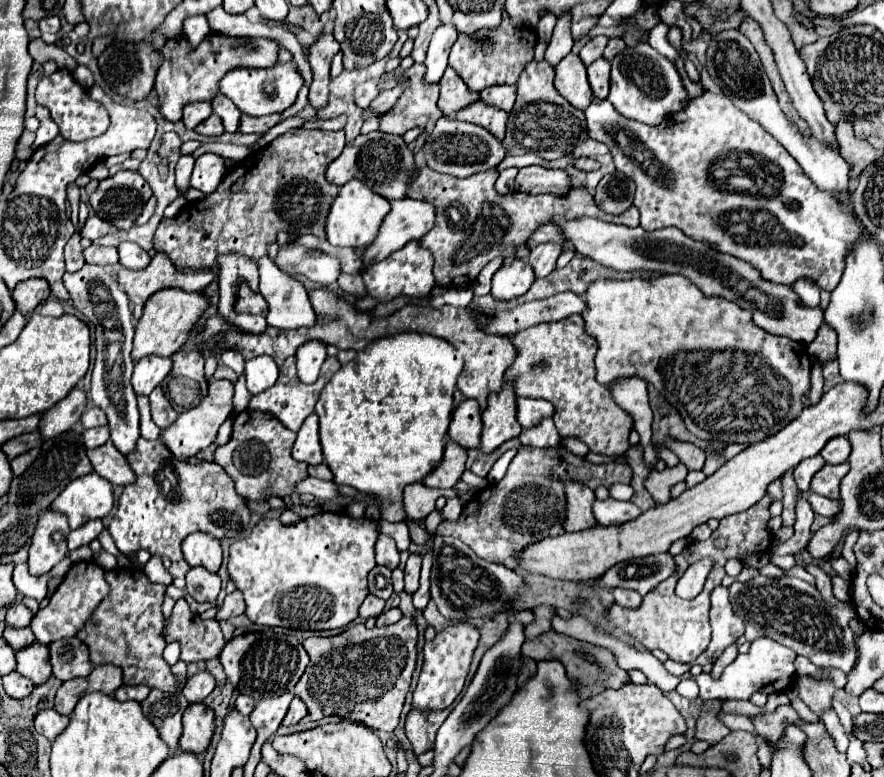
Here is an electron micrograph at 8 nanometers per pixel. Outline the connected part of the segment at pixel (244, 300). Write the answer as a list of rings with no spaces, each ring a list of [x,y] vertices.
[[[240,288],[238,302],[236,302],[234,308],[236,308],[236,312],[266,316],[266,300],[260,294],[250,292],[250,288]]]

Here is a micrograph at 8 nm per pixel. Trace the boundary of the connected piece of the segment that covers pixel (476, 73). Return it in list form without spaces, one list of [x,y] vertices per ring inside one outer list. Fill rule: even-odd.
[[[502,10],[502,22],[496,30],[478,32],[472,38],[460,34],[450,50],[450,66],[462,76],[466,86],[474,92],[482,92],[494,84],[516,84],[524,66],[534,58],[534,46],[538,42],[536,30],[526,26],[514,26],[506,10]]]

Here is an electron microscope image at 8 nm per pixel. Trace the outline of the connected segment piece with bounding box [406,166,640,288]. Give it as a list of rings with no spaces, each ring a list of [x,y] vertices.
[[[428,166],[416,170],[416,174],[408,182],[408,198],[426,200],[434,204],[436,224],[434,228],[420,238],[420,246],[430,250],[434,256],[434,280],[440,288],[450,286],[472,286],[480,274],[480,270],[496,256],[514,258],[514,248],[518,244],[526,244],[530,232],[540,224],[550,224],[554,216],[564,216],[572,220],[576,216],[594,216],[606,222],[638,226],[638,208],[630,206],[620,216],[610,216],[602,212],[590,194],[584,188],[572,188],[568,196],[550,196],[550,194],[524,194],[512,192],[508,196],[500,196],[494,190],[494,182],[498,178],[498,170],[490,168],[486,172],[478,172],[468,178],[454,178],[446,174],[438,174]]]

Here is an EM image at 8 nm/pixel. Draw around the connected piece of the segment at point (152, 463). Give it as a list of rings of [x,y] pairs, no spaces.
[[[160,440],[136,442],[136,448],[126,456],[136,474],[136,482],[124,486],[118,502],[118,512],[108,530],[118,550],[134,560],[138,550],[148,550],[172,562],[182,560],[180,544],[192,532],[208,532],[216,538],[240,538],[248,530],[250,512],[246,500],[234,492],[234,482],[218,464],[198,458],[174,460],[170,450]]]

